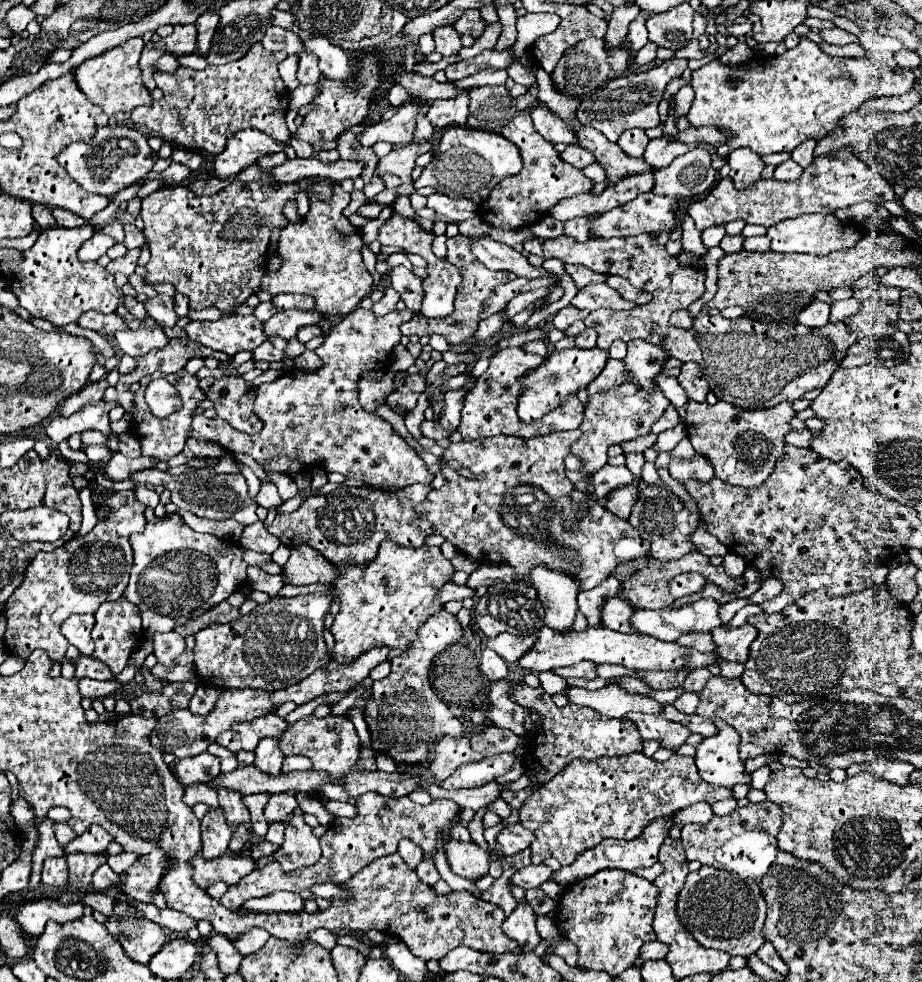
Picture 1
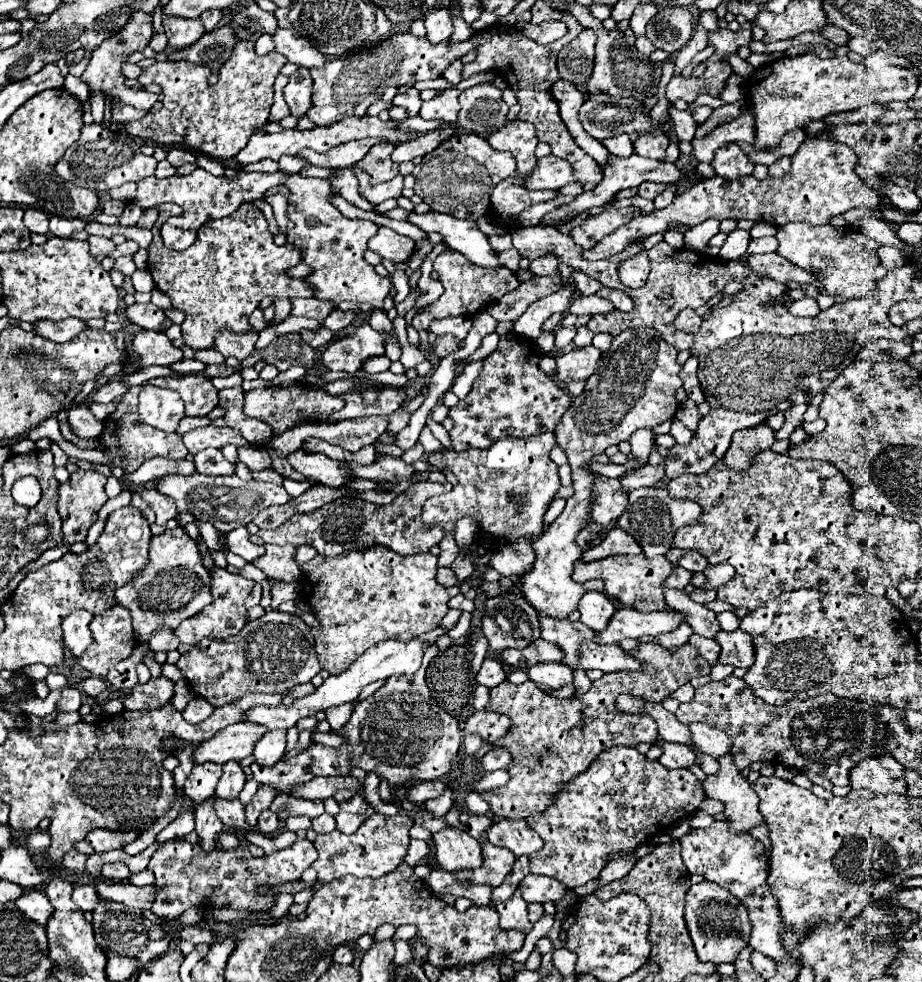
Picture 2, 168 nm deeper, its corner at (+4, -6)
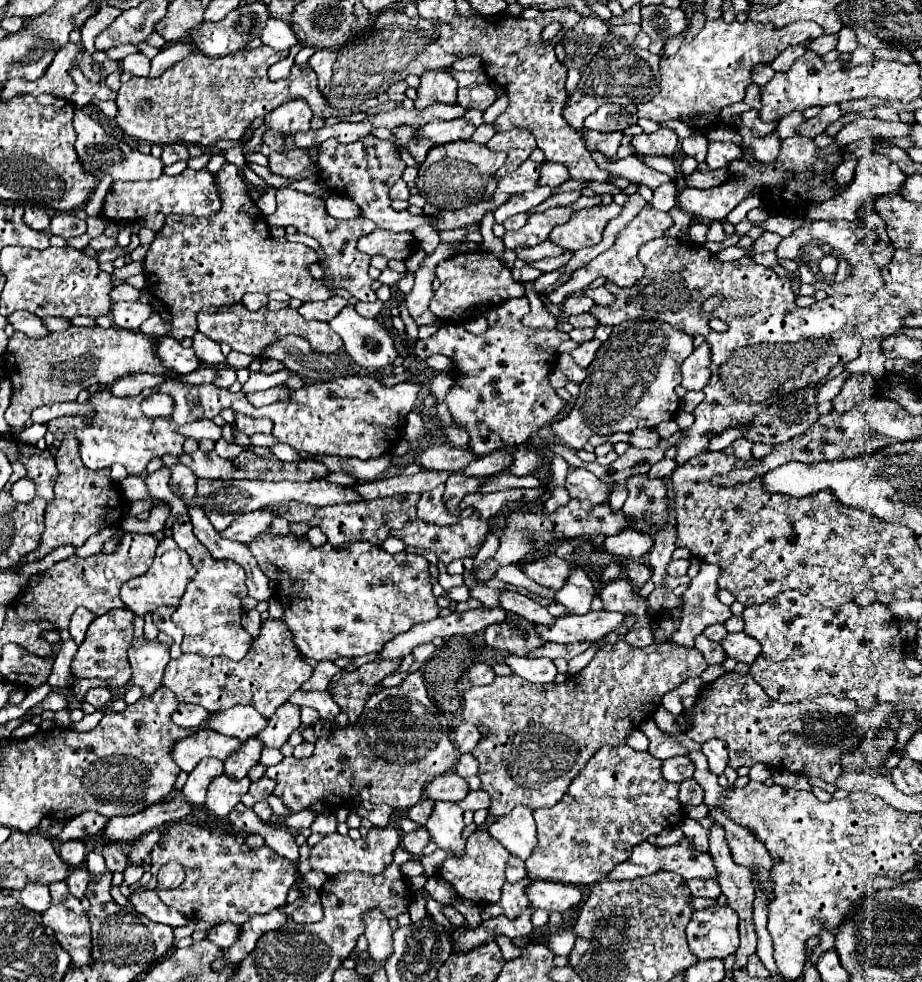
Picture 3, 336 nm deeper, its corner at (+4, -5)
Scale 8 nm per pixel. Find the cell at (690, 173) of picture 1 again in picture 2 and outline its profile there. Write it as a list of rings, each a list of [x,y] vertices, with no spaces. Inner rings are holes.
[[[642,183],[638,187],[638,197],[644,197],[644,199],[654,199],[666,185],[662,183]]]

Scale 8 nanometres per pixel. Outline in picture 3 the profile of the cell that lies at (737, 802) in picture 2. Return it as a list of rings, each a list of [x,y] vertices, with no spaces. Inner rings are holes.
[[[714,806],[710,810],[710,816],[726,830],[726,842],[732,850],[732,858],[734,862],[746,866],[746,868],[752,868],[752,866],[758,866],[760,872],[758,872],[758,880],[762,884],[762,888],[766,890],[766,896],[772,900],[772,882],[768,878],[770,874],[770,868],[772,868],[772,858],[766,850],[766,846],[756,838],[756,834],[752,834],[752,830],[732,822],[732,818],[728,818],[728,814],[724,814],[724,810],[718,810],[718,806]]]

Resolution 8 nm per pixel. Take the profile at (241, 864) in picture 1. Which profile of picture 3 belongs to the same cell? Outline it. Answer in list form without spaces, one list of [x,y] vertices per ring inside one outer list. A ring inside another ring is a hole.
[[[188,822],[166,828],[162,840],[150,853],[152,879],[146,888],[155,889],[157,871],[170,860],[182,864],[186,878],[178,888],[160,890],[158,896],[166,906],[176,908],[190,920],[204,922],[236,922],[244,924],[254,914],[266,914],[286,904],[286,894],[296,882],[296,864],[278,856],[268,846],[244,850],[238,836],[218,830],[202,828]]]

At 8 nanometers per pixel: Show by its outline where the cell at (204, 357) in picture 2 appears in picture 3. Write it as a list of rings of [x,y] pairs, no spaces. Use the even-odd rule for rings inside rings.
[[[194,334],[194,350],[196,356],[202,360],[202,364],[206,366],[220,366],[224,364],[224,356],[220,352],[220,344],[212,342],[210,338],[204,338],[204,334]]]

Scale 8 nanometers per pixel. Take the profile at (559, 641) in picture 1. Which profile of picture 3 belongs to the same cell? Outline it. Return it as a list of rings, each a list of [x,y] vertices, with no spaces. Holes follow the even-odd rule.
[[[504,592],[500,596],[500,606],[504,610],[510,610],[510,612],[516,612],[520,616],[524,616],[526,620],[534,622],[534,624],[542,624],[542,626],[550,626],[552,622],[556,622],[554,616],[548,614],[548,610],[544,606],[540,606],[538,602],[518,594],[518,592]]]

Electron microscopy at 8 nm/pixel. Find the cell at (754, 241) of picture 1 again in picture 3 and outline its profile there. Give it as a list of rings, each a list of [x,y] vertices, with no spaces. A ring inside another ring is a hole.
[[[764,232],[758,240],[754,240],[752,244],[752,252],[768,252],[768,250],[776,250],[776,246],[780,244],[780,236],[772,234],[772,232]]]

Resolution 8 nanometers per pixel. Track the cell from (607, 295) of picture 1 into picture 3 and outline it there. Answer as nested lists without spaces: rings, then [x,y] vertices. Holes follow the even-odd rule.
[[[572,294],[572,296],[568,296],[568,298],[564,300],[564,304],[562,304],[562,312],[564,312],[566,316],[570,316],[570,314],[584,314],[588,312],[592,306],[594,306],[592,298]]]

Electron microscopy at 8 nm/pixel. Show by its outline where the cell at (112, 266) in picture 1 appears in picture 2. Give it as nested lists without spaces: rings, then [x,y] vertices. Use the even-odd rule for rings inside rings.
[[[123,256],[115,260],[114,269],[122,271],[124,275],[132,275],[136,271],[136,265],[132,256]]]

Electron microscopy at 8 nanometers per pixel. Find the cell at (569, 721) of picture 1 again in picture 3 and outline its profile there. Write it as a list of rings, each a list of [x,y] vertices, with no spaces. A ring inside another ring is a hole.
[[[620,638],[616,644],[602,646],[592,662],[582,672],[568,676],[564,684],[532,684],[520,676],[496,676],[488,686],[472,686],[464,696],[466,706],[462,718],[466,722],[482,722],[490,730],[490,736],[480,740],[472,750],[474,758],[480,762],[478,776],[482,780],[482,790],[492,798],[488,812],[500,818],[512,812],[514,806],[536,810],[558,804],[576,774],[604,744],[626,744],[628,734],[638,730],[640,724],[654,714],[660,698],[668,690],[674,690],[690,676],[700,676],[706,668],[708,664],[696,648],[676,646],[672,642],[636,648]]]

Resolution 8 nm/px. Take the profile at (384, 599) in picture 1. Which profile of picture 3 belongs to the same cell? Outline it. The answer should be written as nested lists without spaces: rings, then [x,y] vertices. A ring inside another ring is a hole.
[[[270,532],[260,534],[248,544],[262,572],[280,584],[278,600],[284,606],[282,620],[294,634],[294,642],[306,658],[312,660],[338,660],[342,656],[364,656],[378,652],[396,634],[406,632],[412,624],[434,620],[440,614],[436,596],[430,584],[430,562],[424,556],[398,552],[388,554],[370,542],[356,542],[334,550],[330,544],[314,548],[308,540],[296,540],[294,534],[274,538]]]

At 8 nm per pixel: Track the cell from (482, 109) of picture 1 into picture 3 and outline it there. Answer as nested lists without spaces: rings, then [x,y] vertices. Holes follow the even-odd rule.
[[[472,84],[458,88],[458,104],[464,108],[474,108],[486,112],[496,102],[496,90],[488,84]]]

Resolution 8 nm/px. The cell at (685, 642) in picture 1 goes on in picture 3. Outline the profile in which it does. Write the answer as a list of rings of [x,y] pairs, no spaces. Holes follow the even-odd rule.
[[[700,634],[696,638],[696,644],[694,644],[696,650],[702,652],[702,656],[706,658],[708,664],[722,664],[726,660],[726,654],[722,650],[722,646],[718,642],[710,642],[704,634]]]

